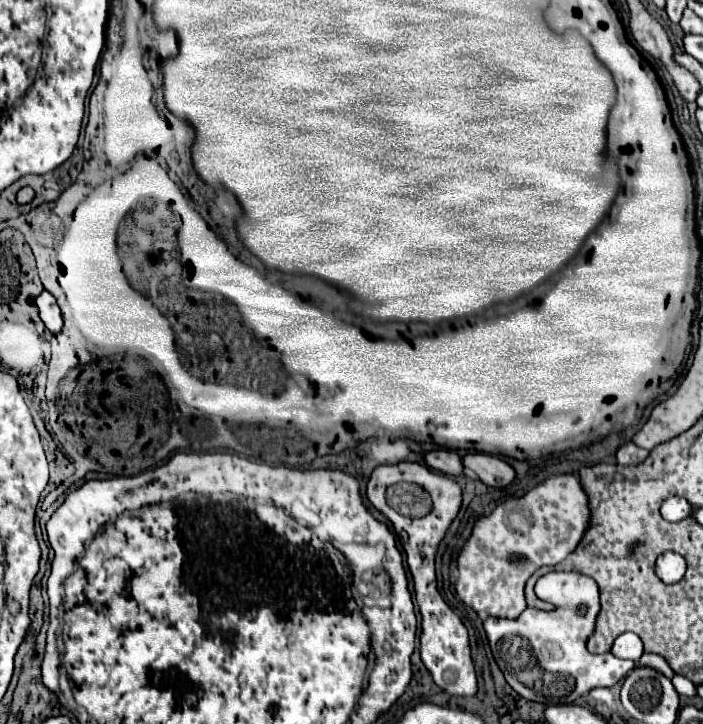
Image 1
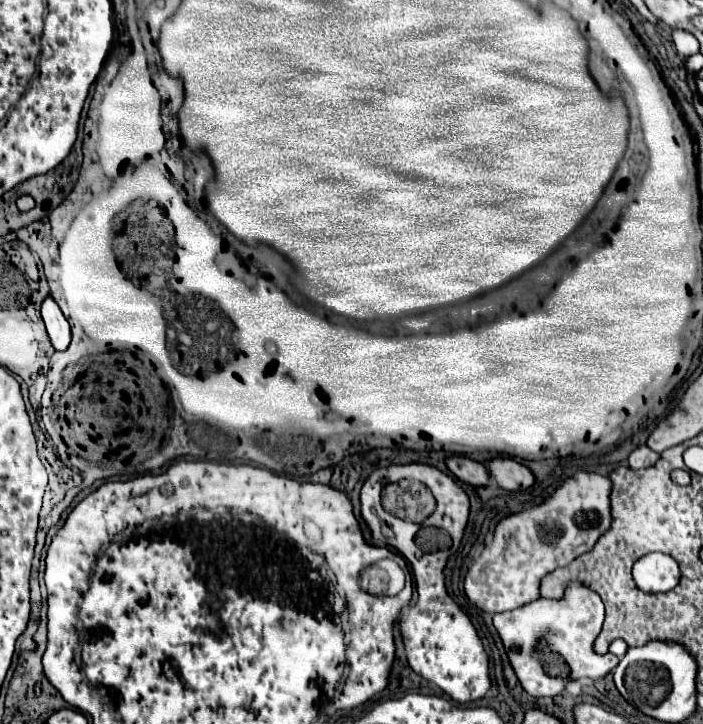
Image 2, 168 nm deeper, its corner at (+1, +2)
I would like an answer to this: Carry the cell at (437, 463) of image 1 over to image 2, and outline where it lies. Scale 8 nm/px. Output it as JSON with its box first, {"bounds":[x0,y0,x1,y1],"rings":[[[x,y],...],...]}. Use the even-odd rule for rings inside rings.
{"bounds":[445,456,489,486],"rings":[[[449,456],[445,460],[447,468],[465,484],[471,486],[485,486],[489,482],[489,472],[485,468],[485,464],[475,462],[467,456]]]}

